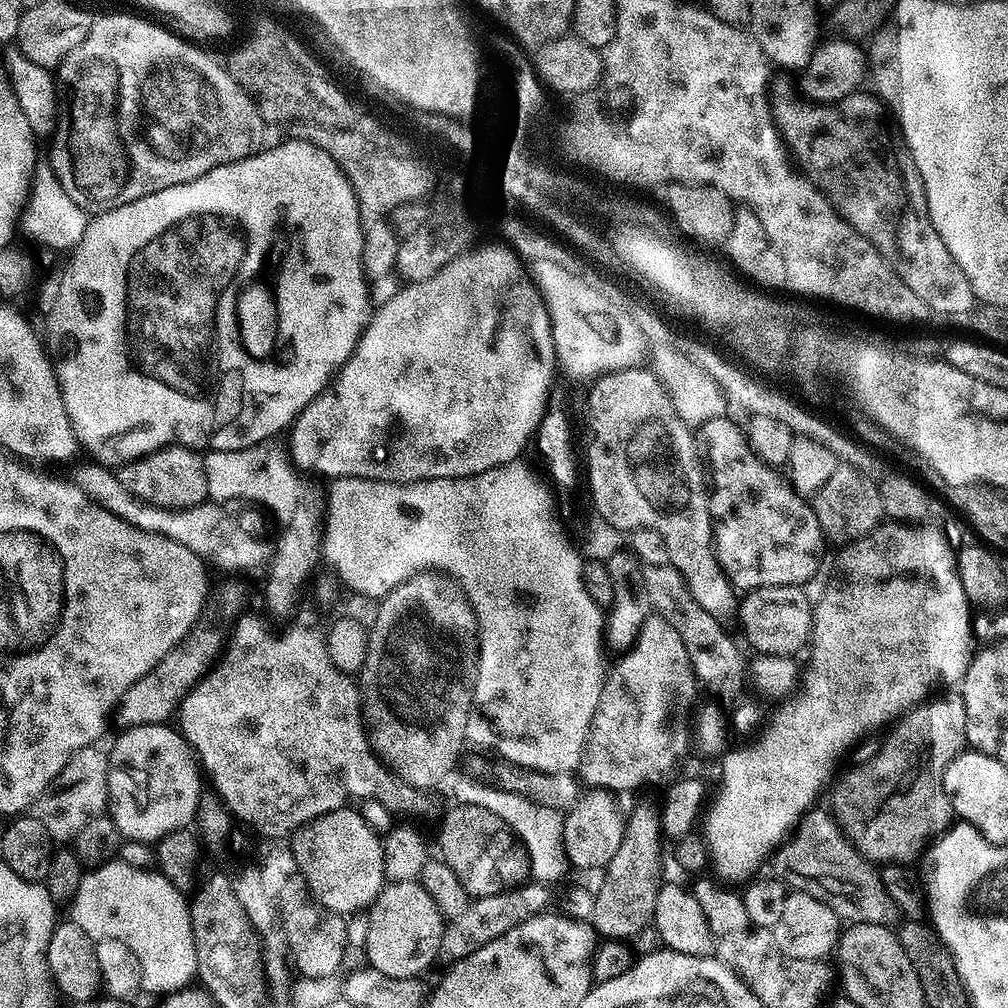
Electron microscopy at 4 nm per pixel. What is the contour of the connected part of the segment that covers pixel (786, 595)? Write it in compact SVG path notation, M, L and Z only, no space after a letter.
M766 586L754 588L739 601L740 628L750 647L760 656L795 657L806 648L812 635L812 608L803 587Z

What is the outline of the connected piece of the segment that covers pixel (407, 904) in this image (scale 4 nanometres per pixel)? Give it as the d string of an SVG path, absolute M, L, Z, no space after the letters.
M416 880L385 883L384 889L367 909L366 923L368 929L363 955L368 955L367 963L371 968L390 978L419 977L419 972L426 971L435 962L436 956L441 955L446 921L438 906L434 906L434 898L430 898Z

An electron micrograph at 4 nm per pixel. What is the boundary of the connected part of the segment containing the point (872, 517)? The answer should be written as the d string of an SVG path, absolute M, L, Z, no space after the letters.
M840 464L828 485L817 495L814 507L818 526L829 545L852 544L855 540L870 535L879 526L880 520L885 519L880 489L867 478L869 477L863 471L854 469L849 464Z

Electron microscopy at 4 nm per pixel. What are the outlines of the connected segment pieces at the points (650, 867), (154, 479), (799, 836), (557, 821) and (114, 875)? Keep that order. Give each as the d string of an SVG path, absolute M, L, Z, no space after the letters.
M642 808L633 816L627 817L624 826L622 846L618 846L618 854L610 858L603 869L604 881L600 889L594 892L594 910L591 925L597 937L605 941L628 942L644 927L653 923L652 915L658 900L658 890L662 883L660 877L660 840L655 821Z
M169 444L145 456L139 456L119 469L120 481L134 496L151 498L166 508L194 507L208 500L204 457L195 448L185 448L183 444Z
M816 806L805 812L787 839L771 853L770 864L771 860L771 875L775 879L787 884L789 889L818 898L818 902L830 906L841 921L889 926L897 923L896 907L890 894L886 894L886 886L882 886L877 865L854 847L831 811L823 812Z
M457 771L446 780L446 787L452 791L452 800L470 806L482 806L482 810L490 810L490 814L498 814L508 829L516 835L516 839L524 845L528 855L529 873L537 881L555 886L564 876L566 857L564 855L564 816L558 810L550 810L550 806L538 806L538 802L530 802L522 794L514 794L505 788L497 788L487 779L479 780L476 776L467 776Z
M118 858L100 862L93 870L85 871L76 895L70 901L70 919L92 940L114 938L117 942L126 942L130 950L138 957L138 966L142 966L142 989L147 992L167 994L180 988L187 988L197 979L198 958L194 950L194 930L190 922L189 901L181 889L174 887L158 870L126 866Z

